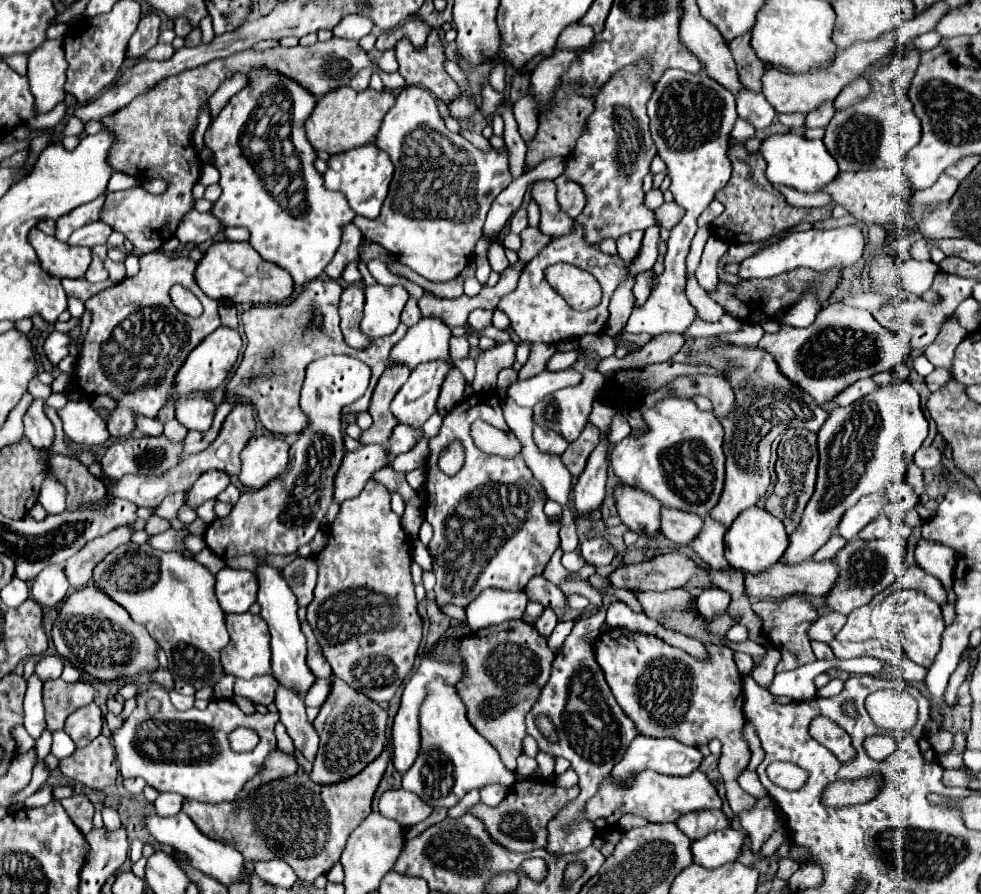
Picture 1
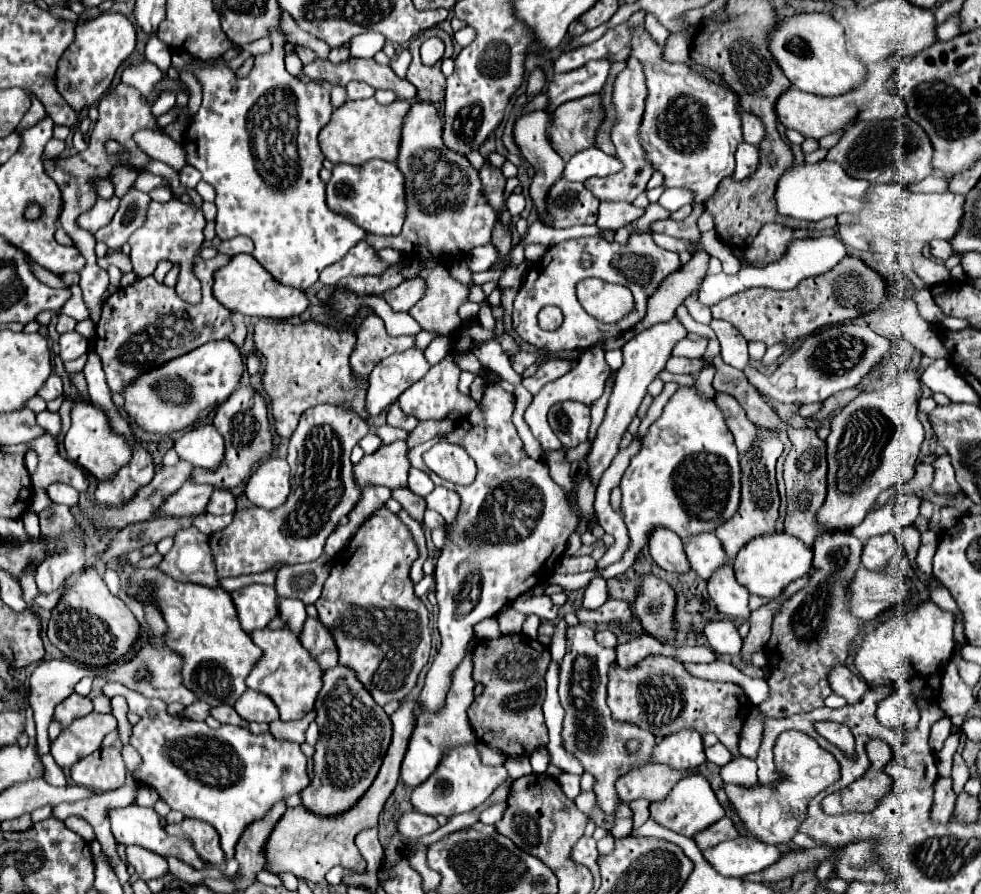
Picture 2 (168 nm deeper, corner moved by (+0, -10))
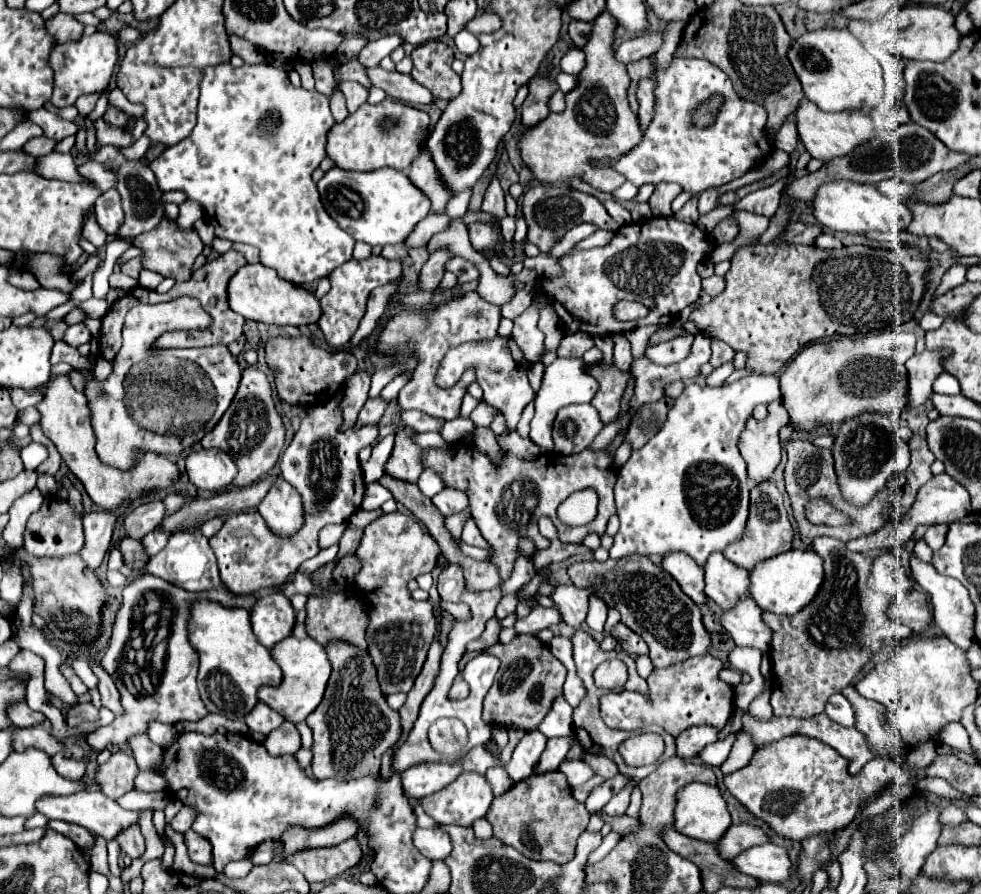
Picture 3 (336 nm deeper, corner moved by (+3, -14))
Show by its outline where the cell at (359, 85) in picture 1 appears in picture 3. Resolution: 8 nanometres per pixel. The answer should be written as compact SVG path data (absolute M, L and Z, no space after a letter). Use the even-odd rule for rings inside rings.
M342 82L340 90L346 96L346 106L350 112L358 110L358 106L362 106L368 98L368 90L358 82Z

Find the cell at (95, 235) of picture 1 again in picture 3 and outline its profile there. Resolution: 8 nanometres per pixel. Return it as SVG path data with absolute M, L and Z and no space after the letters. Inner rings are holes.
M102 146L96 154L94 154L94 160L96 162L102 162L106 164L108 168L114 168L118 172L118 192L122 196L122 204L124 204L124 214L126 214L126 220L122 224L122 228L118 230L118 236L120 238L126 238L126 240L132 240L134 236L142 234L142 232L148 232L152 228L156 228L160 224L160 220L164 218L164 202L162 202L162 190L156 186L156 176L152 174L150 166L144 164L144 162L132 162L132 160L126 160L116 146Z

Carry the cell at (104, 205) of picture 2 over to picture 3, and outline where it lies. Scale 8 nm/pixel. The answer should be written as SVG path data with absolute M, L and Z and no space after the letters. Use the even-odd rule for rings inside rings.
M118 190L104 192L94 204L94 214L96 214L98 224L106 230L106 234L116 234L118 228L124 224L120 192Z

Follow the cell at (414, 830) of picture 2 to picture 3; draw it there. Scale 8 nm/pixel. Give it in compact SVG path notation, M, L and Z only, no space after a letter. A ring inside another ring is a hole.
M418 828L414 834L414 846L430 860L444 860L448 858L448 852L452 852L452 842L448 834L438 828Z

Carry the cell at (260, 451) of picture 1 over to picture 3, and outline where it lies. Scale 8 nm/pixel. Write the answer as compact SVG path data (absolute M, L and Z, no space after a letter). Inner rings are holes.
M284 478L276 480L276 486L272 486L268 496L260 502L258 512L268 528L280 538L288 538L304 526L302 498Z

